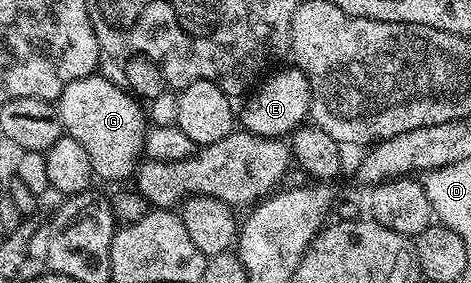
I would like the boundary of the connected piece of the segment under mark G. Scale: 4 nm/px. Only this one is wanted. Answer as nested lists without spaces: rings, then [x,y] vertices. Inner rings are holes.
[[[102,76],[73,80],[61,92],[57,109],[66,137],[78,140],[89,152],[96,179],[119,184],[122,178],[130,179],[139,169],[149,122],[143,119],[143,110],[138,105],[142,106],[134,94]]]

